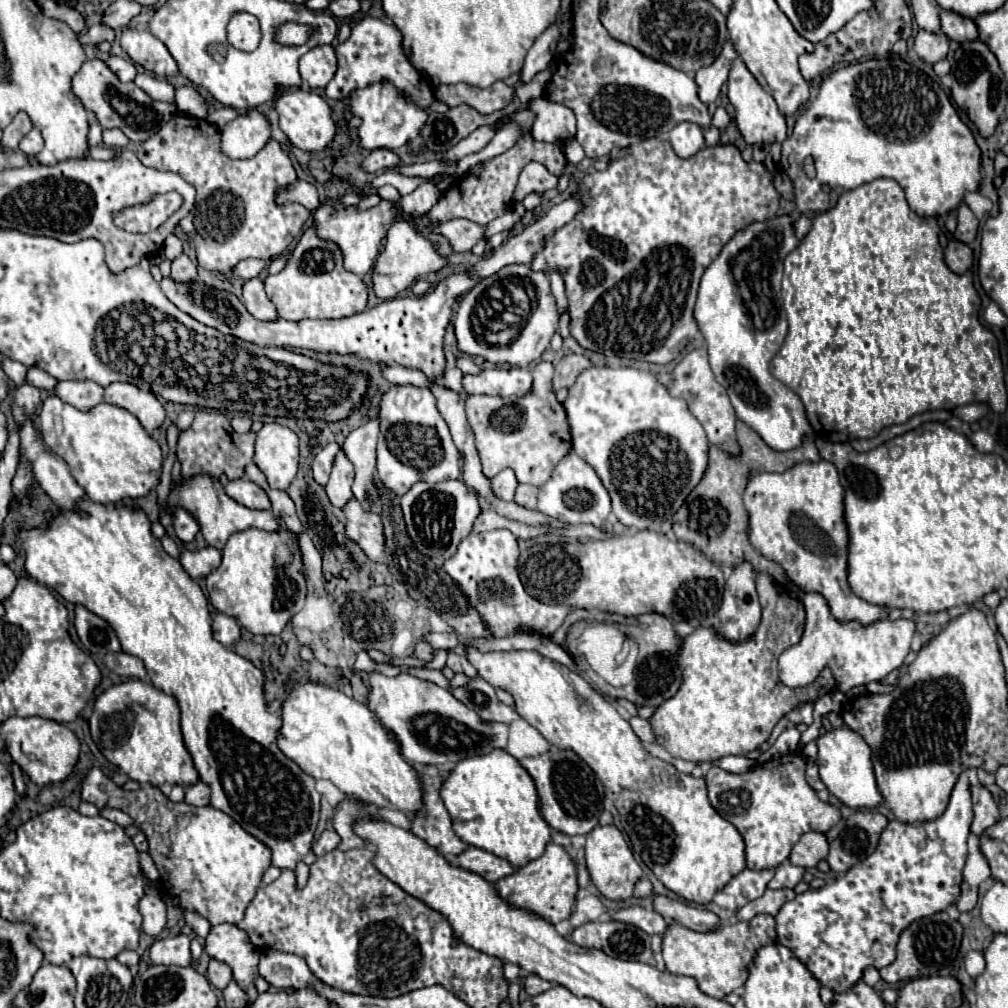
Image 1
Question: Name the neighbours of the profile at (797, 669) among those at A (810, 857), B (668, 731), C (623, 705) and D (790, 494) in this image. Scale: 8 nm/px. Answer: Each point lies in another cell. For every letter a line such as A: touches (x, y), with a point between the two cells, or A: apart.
A: apart
B: touches (790, 646)
C: apart
D: touches (838, 618)

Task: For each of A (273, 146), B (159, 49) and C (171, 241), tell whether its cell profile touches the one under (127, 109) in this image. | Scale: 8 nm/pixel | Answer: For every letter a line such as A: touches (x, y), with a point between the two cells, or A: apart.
A: touches (149, 137)
B: apart
C: apart

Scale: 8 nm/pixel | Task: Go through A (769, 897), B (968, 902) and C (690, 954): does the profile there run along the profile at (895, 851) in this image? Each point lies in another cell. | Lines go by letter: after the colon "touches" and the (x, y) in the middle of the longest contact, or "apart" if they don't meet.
A: touches (781, 907)
B: touches (959, 893)
C: touches (775, 928)

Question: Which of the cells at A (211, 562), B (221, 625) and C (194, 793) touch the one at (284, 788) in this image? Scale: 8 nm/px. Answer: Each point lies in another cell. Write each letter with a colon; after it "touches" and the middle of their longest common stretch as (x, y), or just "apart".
A: touches (186, 572)
B: touches (215, 638)
C: touches (209, 788)

